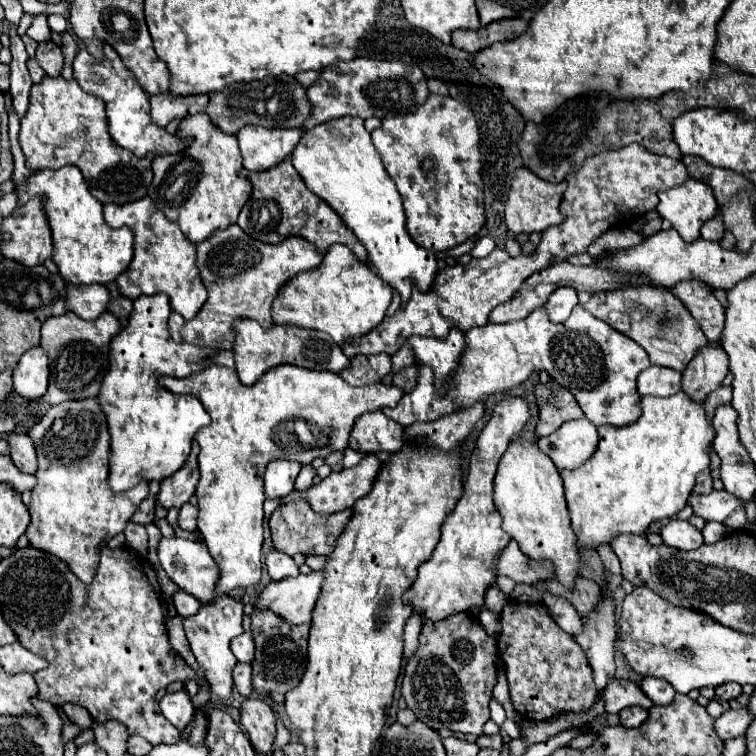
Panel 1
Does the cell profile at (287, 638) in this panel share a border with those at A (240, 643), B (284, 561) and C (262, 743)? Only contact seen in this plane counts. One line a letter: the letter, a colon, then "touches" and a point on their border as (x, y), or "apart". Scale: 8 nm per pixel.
A: touches (254, 646)
B: apart
C: touches (264, 699)

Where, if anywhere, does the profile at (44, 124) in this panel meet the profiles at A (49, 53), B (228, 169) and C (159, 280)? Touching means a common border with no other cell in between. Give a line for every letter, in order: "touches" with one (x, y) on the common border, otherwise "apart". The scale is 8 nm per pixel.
A: touches (53, 76)
B: touches (152, 176)
C: touches (125, 203)

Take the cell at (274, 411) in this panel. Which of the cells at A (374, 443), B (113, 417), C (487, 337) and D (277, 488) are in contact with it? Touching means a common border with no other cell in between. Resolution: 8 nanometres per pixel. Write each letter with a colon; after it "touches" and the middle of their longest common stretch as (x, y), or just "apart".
A: touches (357, 419)
B: touches (191, 393)
C: touches (395, 405)
D: touches (268, 463)

